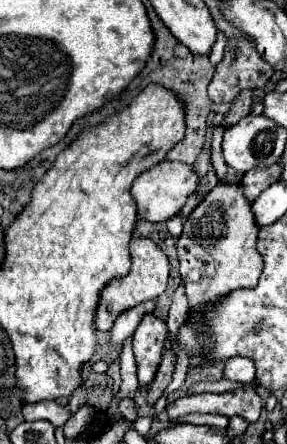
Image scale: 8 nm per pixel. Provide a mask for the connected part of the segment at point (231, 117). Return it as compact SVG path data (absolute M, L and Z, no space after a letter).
M242 91L234 101L230 111L226 113L226 121L222 123L222 127L228 127L232 123L238 123L242 117L246 117L252 109L252 99L254 99L254 91Z

